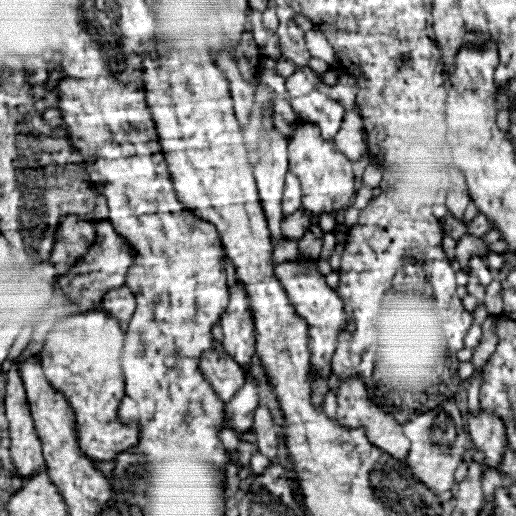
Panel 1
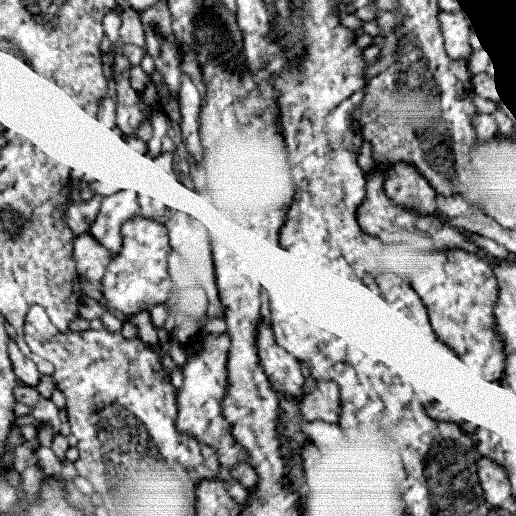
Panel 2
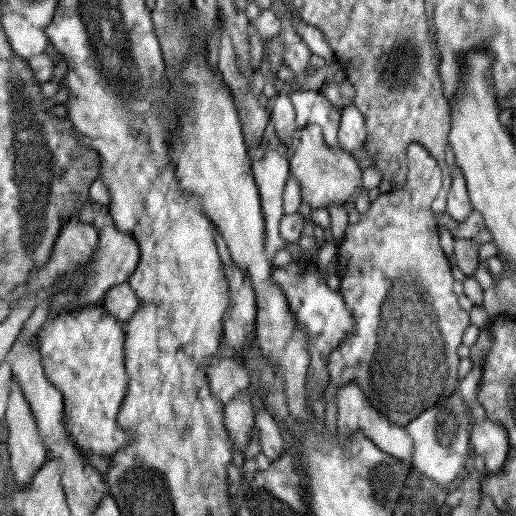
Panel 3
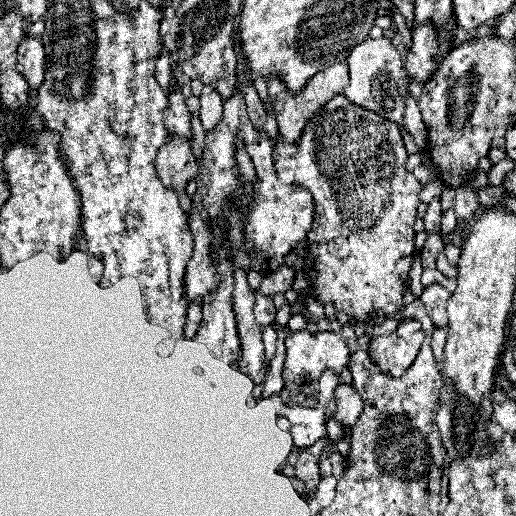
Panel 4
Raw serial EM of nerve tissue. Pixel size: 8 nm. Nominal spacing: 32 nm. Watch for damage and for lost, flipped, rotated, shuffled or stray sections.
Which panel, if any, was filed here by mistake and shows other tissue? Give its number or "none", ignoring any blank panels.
none

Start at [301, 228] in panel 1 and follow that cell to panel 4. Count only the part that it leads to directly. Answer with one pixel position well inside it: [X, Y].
[264, 309]

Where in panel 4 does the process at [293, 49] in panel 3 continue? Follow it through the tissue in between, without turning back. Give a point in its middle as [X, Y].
[306, 469]

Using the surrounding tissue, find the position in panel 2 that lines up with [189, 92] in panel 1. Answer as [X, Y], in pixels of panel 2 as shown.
[237, 109]

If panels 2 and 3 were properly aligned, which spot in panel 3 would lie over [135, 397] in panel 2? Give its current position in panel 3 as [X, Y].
[376, 277]

